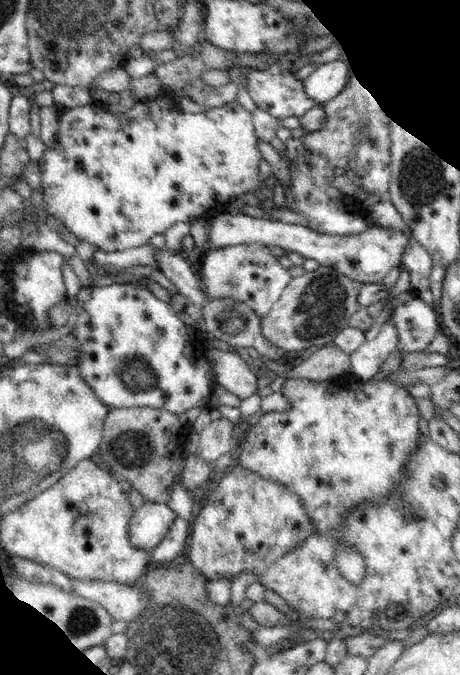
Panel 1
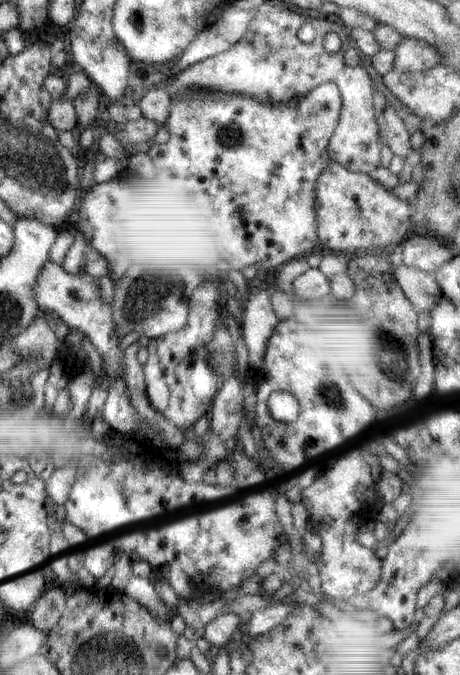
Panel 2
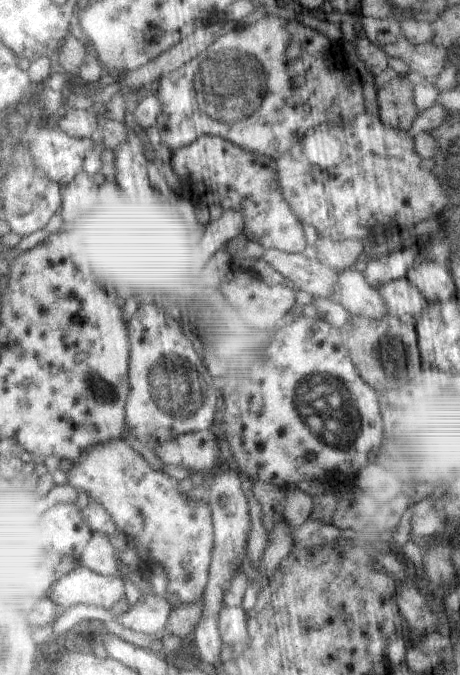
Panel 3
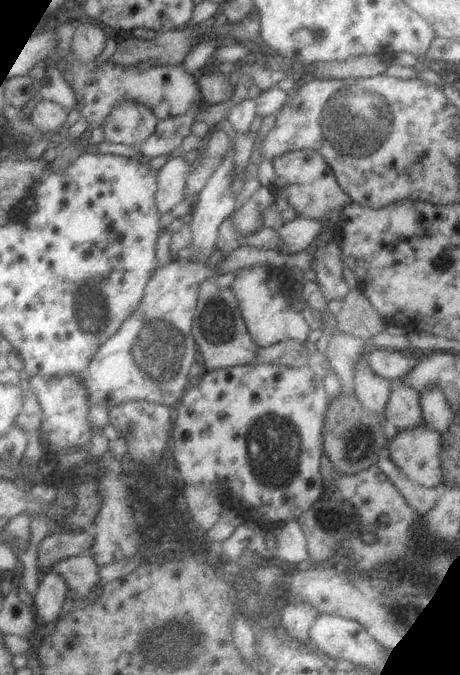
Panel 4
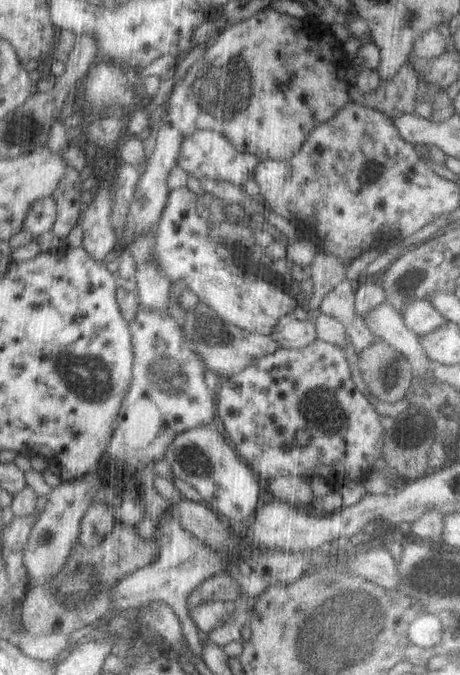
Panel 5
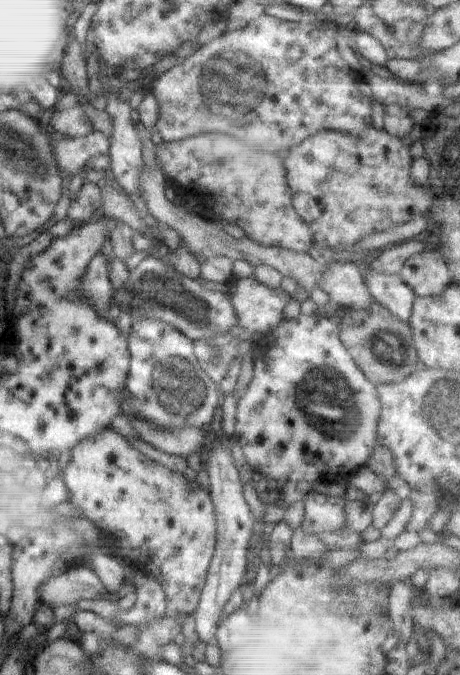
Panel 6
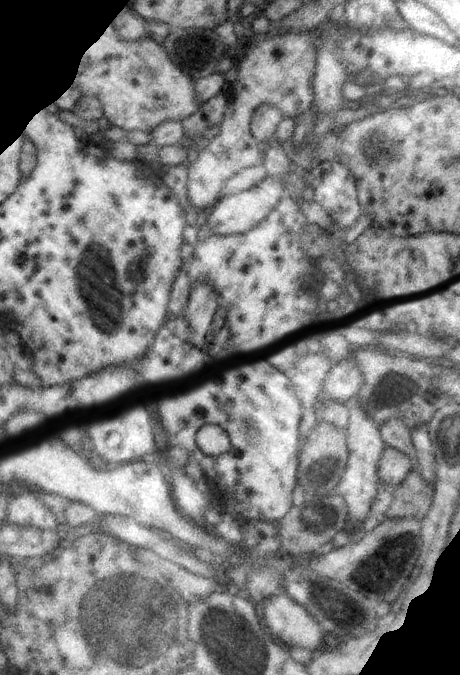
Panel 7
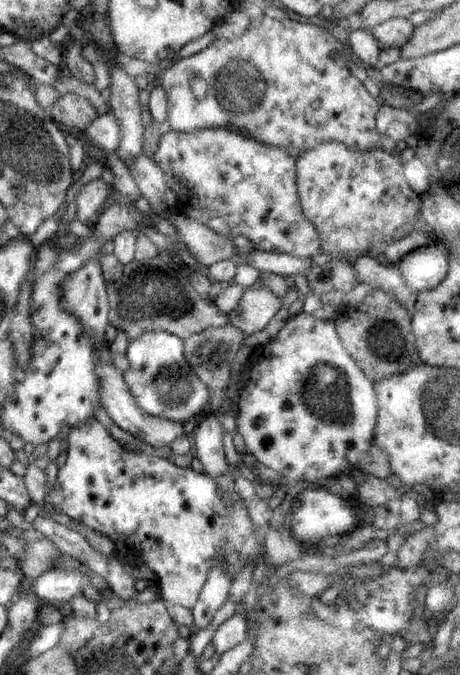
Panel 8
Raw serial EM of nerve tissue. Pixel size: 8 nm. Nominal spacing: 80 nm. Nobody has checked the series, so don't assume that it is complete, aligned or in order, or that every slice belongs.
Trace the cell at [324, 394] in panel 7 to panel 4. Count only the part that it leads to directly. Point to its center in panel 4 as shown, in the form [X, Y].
[392, 364]

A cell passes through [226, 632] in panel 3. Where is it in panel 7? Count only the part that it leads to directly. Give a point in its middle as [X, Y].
[28, 508]

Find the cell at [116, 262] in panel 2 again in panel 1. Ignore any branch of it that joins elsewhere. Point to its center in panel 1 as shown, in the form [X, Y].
[415, 320]

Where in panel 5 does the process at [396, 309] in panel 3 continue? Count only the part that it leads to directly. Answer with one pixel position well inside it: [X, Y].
[418, 315]

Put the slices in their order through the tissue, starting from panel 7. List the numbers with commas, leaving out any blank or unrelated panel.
7, 5, 4, 3, 6, 8, 1, 2

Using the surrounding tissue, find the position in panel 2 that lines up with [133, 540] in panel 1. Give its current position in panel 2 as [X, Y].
[446, 294]

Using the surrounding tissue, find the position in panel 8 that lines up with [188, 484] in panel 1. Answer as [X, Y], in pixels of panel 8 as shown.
[368, 266]

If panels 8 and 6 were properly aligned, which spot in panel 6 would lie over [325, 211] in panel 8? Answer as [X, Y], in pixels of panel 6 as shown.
[320, 207]

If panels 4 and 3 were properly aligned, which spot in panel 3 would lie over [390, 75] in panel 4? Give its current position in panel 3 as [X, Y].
[233, 30]

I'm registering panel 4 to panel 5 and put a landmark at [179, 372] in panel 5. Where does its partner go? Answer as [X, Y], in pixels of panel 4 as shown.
[169, 353]

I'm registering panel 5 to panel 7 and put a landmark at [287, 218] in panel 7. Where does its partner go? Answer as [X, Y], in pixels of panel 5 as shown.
[181, 197]

